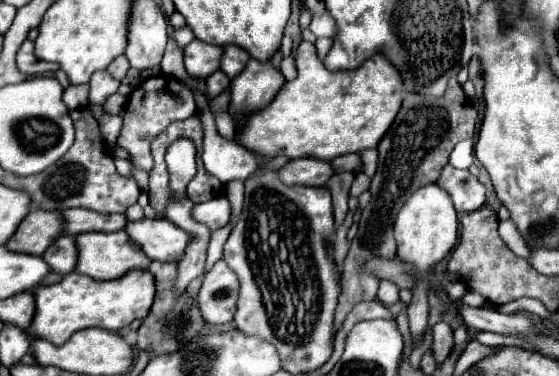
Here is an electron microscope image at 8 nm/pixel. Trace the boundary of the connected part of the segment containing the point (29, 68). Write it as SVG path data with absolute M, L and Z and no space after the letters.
M26 39L20 49L18 49L18 55L16 55L16 67L26 73L26 75L34 75L34 73L44 73L44 71L56 71L58 65L54 63L44 63L44 61L38 61L34 57L34 43L30 39Z

